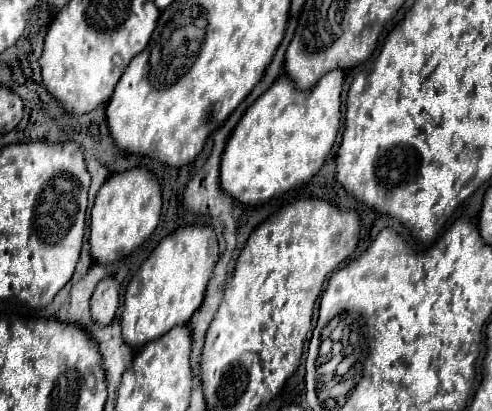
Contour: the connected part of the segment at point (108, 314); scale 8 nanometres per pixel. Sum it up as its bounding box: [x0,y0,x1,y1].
[91,276,119,326]

